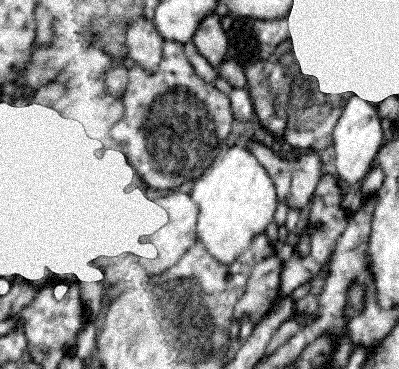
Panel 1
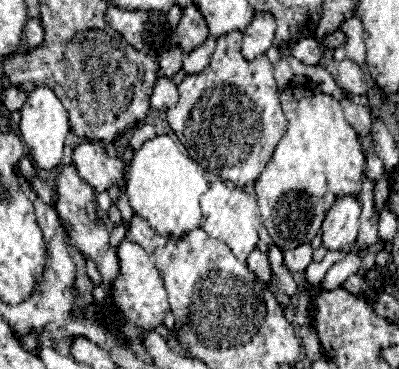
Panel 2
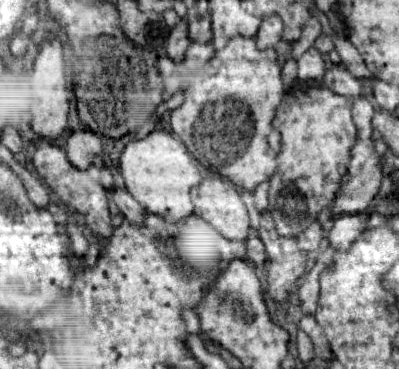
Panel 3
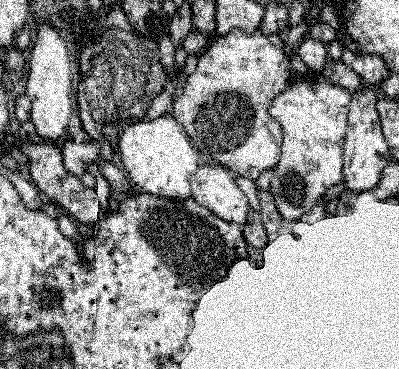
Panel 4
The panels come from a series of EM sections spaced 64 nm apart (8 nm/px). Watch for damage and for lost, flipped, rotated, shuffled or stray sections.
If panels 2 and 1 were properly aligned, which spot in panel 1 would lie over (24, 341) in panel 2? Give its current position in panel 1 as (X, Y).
(376, 349)

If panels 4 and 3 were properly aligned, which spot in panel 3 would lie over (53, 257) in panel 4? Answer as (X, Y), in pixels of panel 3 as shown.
(54, 246)

